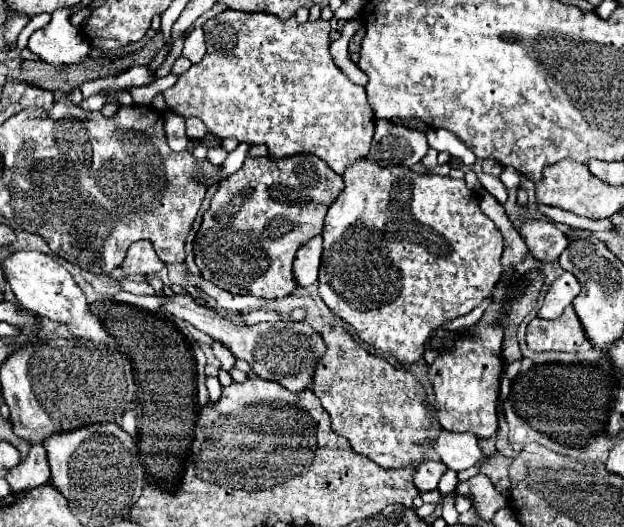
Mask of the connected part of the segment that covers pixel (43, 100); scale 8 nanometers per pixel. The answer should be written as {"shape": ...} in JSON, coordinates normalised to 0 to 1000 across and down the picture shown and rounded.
{"shape":[[[50,161],[40,169],[34,192],[30,192],[34,207],[43,203],[63,203],[69,211],[79,211],[85,203],[85,176],[75,176],[69,169],[50,169]]]}

